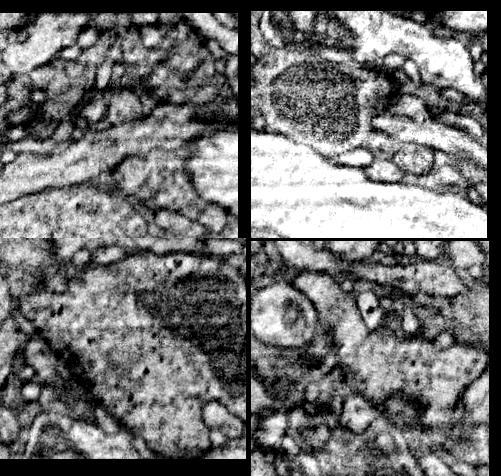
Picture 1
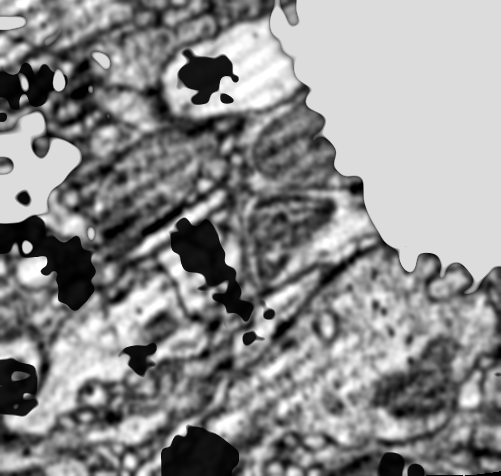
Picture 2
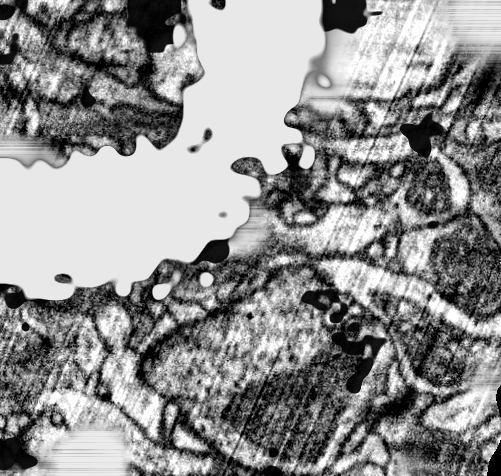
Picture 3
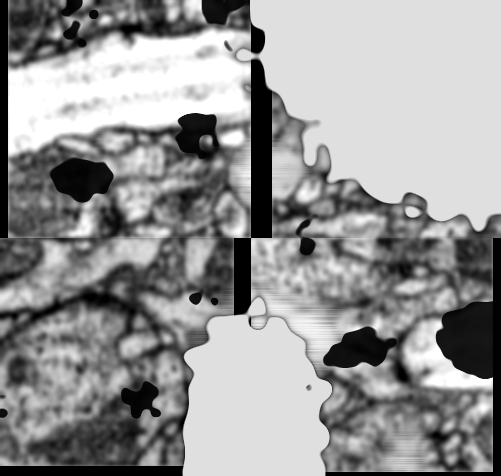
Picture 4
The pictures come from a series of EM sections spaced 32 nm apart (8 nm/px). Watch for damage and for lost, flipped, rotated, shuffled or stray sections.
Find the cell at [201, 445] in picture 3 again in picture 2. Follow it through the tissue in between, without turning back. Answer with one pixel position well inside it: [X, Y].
[315, 443]

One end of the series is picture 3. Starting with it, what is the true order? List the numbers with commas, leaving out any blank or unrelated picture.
3, 1, 4, 2

